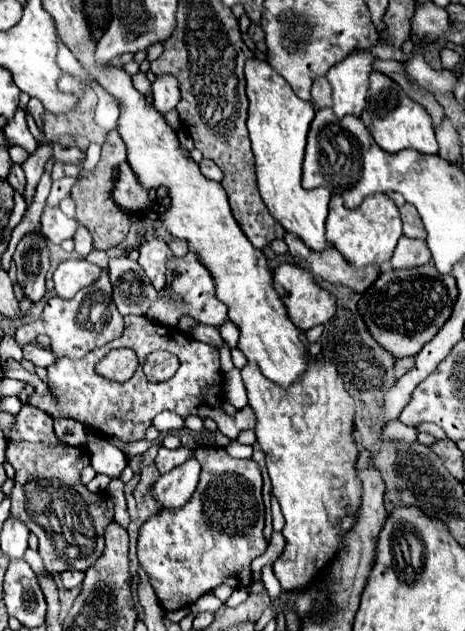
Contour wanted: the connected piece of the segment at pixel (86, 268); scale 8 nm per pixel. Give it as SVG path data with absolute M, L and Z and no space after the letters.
M71 258L57 266L53 274L55 292L59 298L73 298L81 288L93 284L99 276L101 268L83 260L83 258Z

